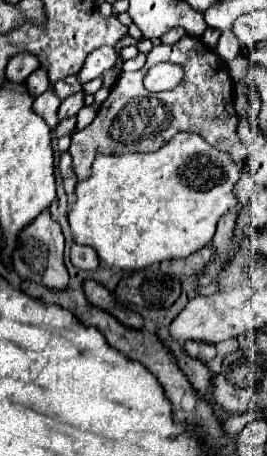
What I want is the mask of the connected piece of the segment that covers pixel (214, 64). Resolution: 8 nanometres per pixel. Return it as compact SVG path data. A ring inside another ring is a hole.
M185 34L177 44L157 44L147 54L147 62L135 74L119 74L109 98L101 104L95 120L81 132L73 134L71 156L79 180L87 178L97 154L127 154L127 152L155 152L167 144L177 132L195 132L207 144L227 152L237 166L249 158L249 146L239 136L239 118L233 108L235 92L229 66L213 50L203 46L199 38ZM159 62L175 62L183 66L183 80L165 92L149 92L143 86L145 72Z

